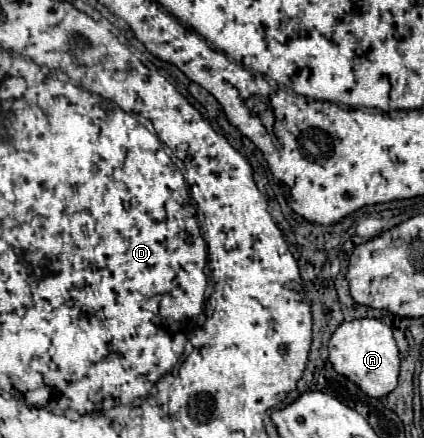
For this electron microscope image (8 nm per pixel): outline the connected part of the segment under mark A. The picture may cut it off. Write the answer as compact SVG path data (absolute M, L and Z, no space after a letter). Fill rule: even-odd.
M358 318L342 322L328 342L328 352L330 352L328 360L334 366L334 370L352 380L364 394L372 398L382 398L396 388L400 354L388 324L374 318Z

